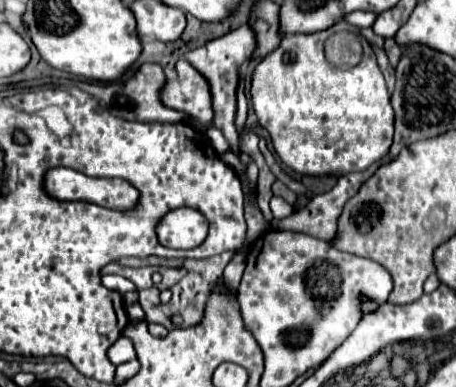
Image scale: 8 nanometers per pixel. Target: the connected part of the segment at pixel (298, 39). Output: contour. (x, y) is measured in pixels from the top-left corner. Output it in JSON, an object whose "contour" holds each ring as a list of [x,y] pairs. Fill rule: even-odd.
{"contour":[[[333,29],[287,35],[281,45],[263,57],[253,71],[251,101],[259,125],[265,127],[273,139],[275,151],[281,161],[303,175],[327,175],[327,173],[349,173],[363,171],[383,155],[387,155],[394,135],[394,111],[385,79],[377,67],[371,45],[363,43],[363,59],[351,69],[337,69],[325,59],[323,43],[333,35]]]}

